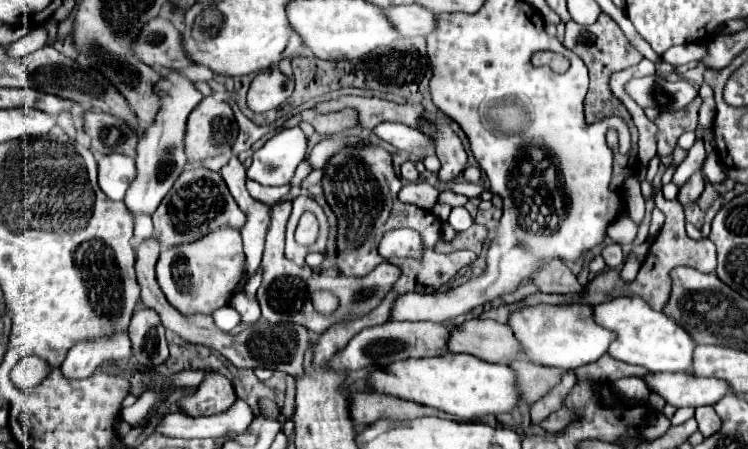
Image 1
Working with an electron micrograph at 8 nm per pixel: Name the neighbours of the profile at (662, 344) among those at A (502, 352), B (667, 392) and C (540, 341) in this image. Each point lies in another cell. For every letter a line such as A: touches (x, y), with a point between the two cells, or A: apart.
A: apart
B: touches (669, 372)
C: touches (603, 327)

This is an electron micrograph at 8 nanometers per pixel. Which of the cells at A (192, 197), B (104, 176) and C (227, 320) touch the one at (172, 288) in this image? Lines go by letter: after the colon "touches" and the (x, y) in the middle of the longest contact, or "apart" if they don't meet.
A: touches (201, 235)
B: apart
C: touches (220, 307)

